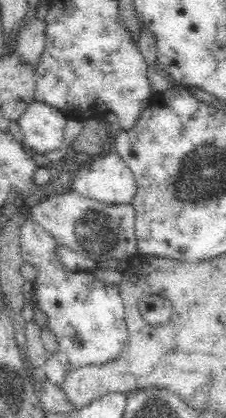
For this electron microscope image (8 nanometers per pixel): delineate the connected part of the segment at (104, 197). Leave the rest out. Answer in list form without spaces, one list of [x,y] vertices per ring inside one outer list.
[[[101,153],[74,168],[71,188],[84,198],[115,205],[134,200],[137,182],[118,153]]]

